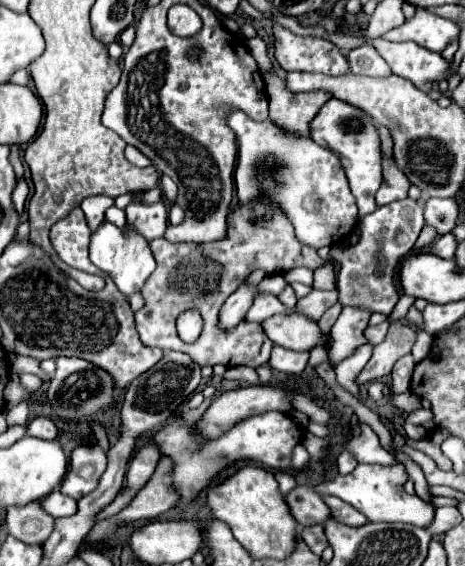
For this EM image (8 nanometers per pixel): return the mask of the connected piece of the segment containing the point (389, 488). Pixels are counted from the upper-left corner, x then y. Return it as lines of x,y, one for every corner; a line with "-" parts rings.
395,463
395,465
357,465
353,473
349,475
339,475
331,483
321,483
317,485
319,493
331,493
339,497
341,501
353,505
357,511
361,511
371,523
379,521
401,521
401,523
411,523
417,527
429,527
435,515
433,505
425,503
417,495
409,495
403,485
407,483
409,475
405,471
405,465

